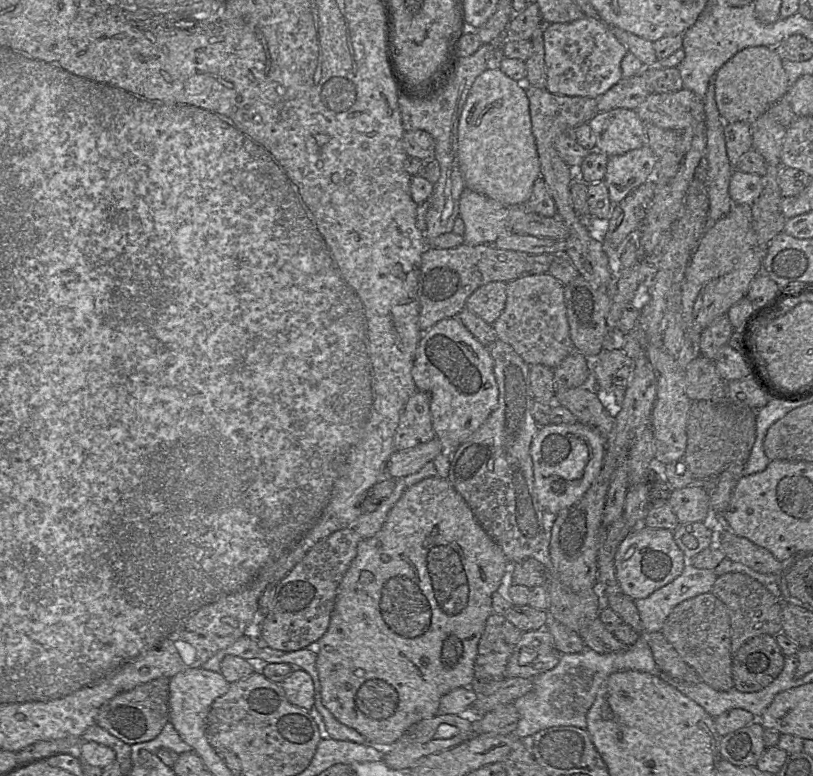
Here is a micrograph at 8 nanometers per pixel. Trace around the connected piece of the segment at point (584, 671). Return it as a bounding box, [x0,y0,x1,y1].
[513,635,658,738]

